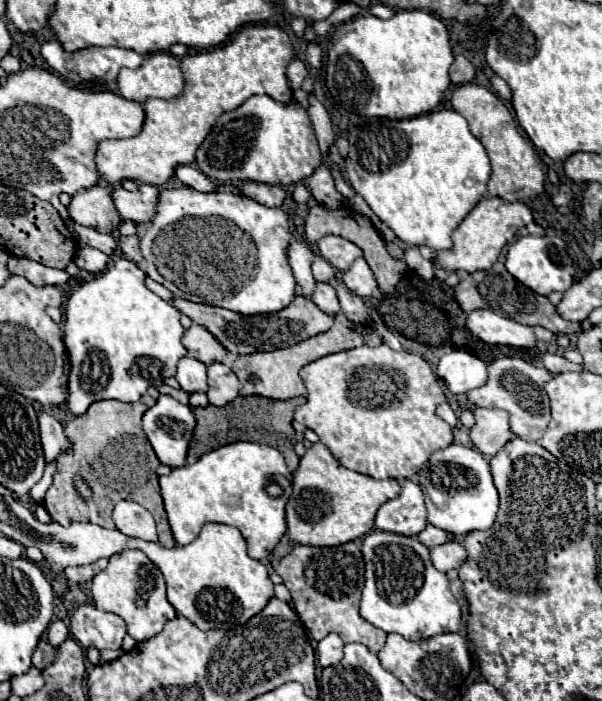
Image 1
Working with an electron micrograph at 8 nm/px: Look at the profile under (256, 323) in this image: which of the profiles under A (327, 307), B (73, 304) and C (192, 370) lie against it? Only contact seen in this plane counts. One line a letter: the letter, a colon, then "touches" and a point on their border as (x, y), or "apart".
A: touches (320, 309)
B: touches (176, 307)
C: apart

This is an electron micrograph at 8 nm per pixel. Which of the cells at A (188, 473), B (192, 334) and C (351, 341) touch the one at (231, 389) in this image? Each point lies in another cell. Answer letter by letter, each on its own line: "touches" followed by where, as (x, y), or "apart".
A: apart
B: touches (213, 362)
C: touches (237, 379)

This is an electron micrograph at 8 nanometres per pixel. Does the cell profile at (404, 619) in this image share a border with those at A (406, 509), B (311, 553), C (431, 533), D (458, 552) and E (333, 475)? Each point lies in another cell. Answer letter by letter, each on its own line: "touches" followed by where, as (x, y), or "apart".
A: touches (395, 533)
B: touches (361, 594)
C: touches (421, 542)
D: touches (433, 564)
E: touches (366, 534)

